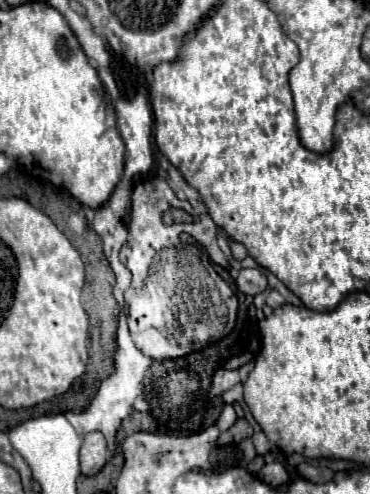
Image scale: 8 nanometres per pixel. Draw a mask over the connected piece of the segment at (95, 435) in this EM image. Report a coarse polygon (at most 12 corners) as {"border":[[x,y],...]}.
{"border":[[91,432],[81,446],[81,474],[95,476],[107,462],[107,442]]}

